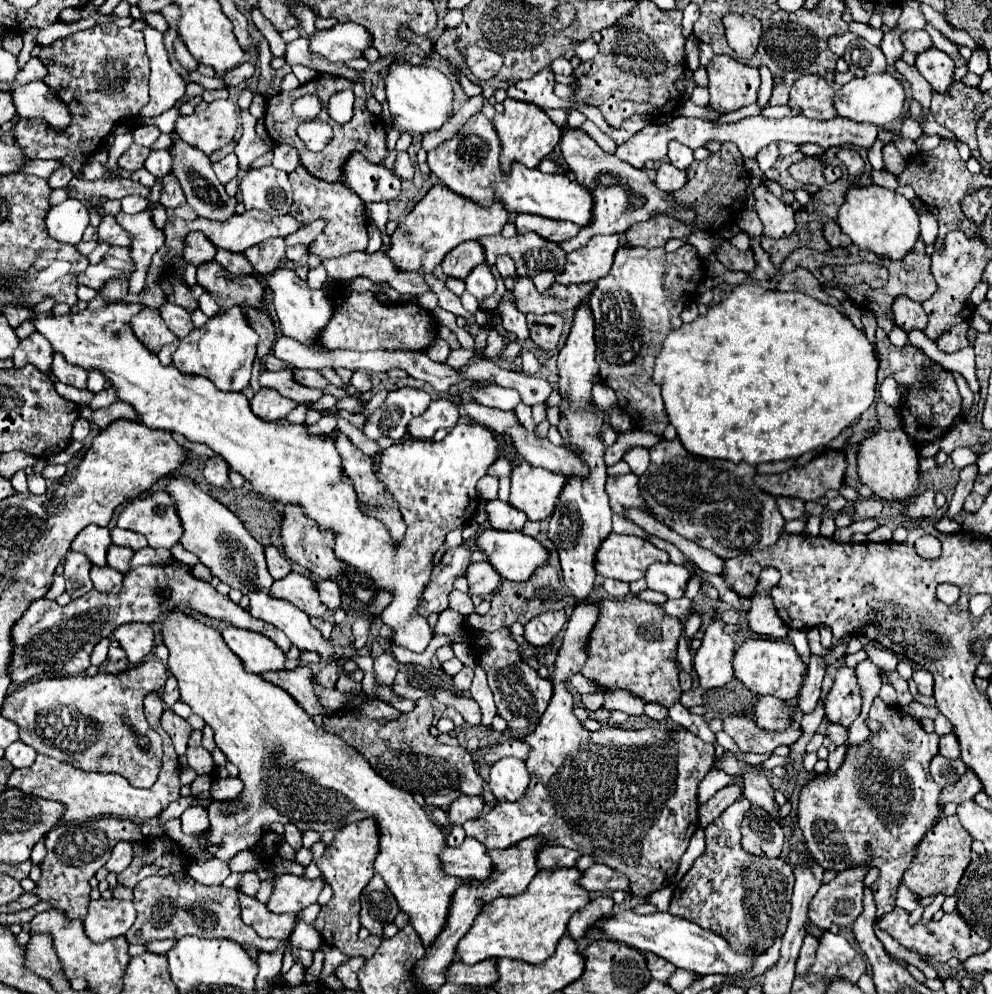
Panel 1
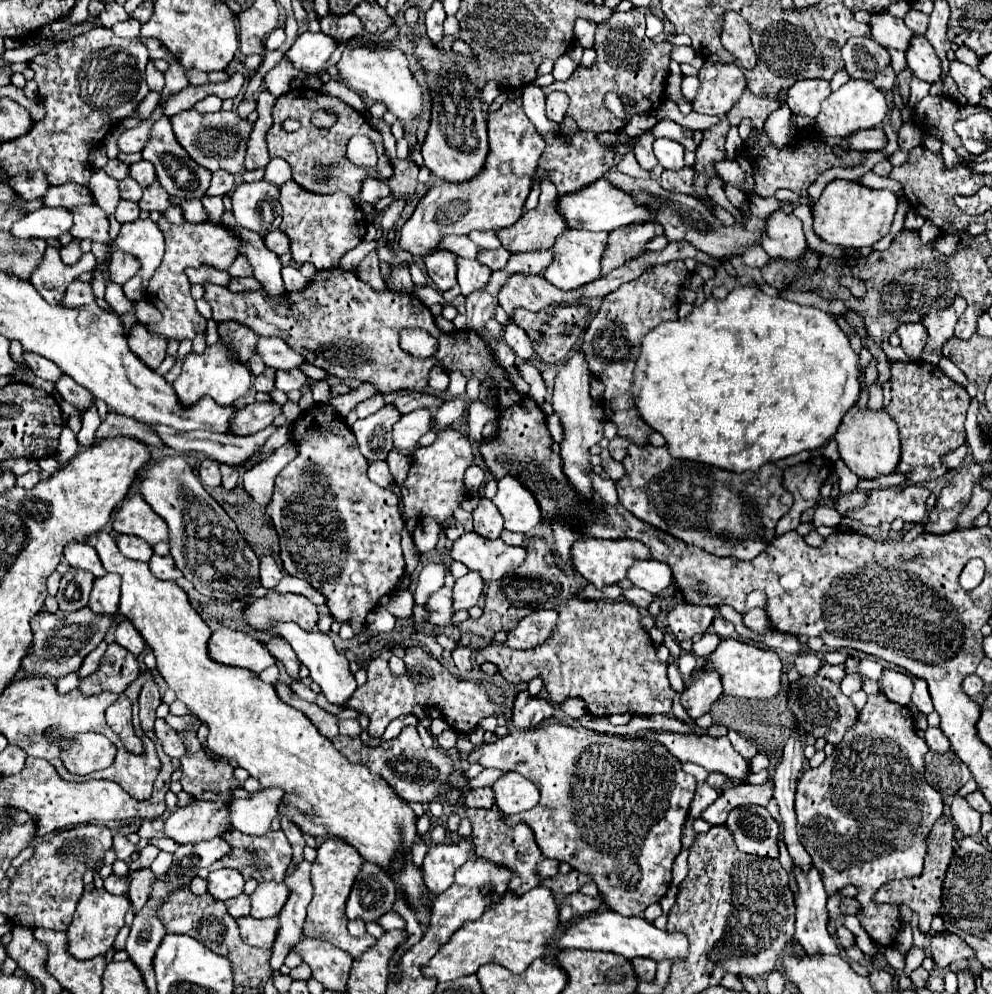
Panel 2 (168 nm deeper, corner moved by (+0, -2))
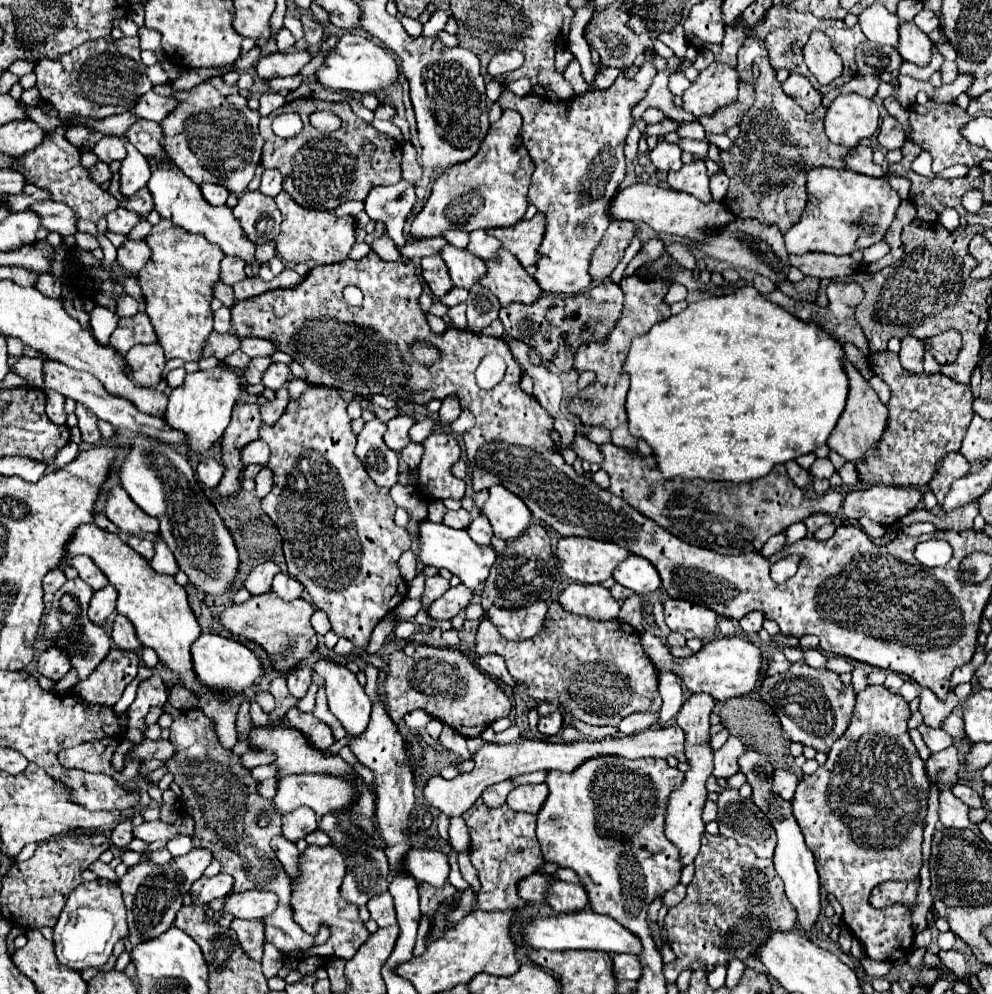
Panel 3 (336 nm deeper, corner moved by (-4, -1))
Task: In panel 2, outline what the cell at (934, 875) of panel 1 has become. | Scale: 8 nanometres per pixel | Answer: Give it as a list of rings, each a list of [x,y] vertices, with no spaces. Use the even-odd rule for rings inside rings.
[[[940,816],[938,822],[934,824],[930,836],[928,836],[928,854],[924,860],[924,870],[916,878],[902,878],[902,880],[892,880],[884,884],[876,900],[878,902],[888,902],[888,904],[908,904],[914,912],[920,914],[920,930],[928,932],[932,918],[940,912],[942,908],[942,878],[946,878],[946,868],[954,860],[954,824],[950,822],[950,816]]]

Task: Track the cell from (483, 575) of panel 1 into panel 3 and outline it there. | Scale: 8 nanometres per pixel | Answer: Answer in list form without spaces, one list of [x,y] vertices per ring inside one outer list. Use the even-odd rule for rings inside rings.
[[[464,585],[452,587],[438,601],[434,601],[434,605],[430,605],[430,613],[428,615],[434,621],[452,619],[454,615],[458,615],[460,611],[466,609],[470,599],[472,599],[472,591],[468,587],[464,587]]]

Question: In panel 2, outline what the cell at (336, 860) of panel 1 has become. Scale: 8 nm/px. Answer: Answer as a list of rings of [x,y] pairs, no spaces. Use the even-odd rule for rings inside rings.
[[[328,838],[318,846],[318,858],[312,862],[312,884],[314,898],[308,906],[308,916],[304,924],[304,936],[326,940],[340,950],[346,950],[354,958],[360,958],[376,940],[358,940],[348,934],[348,918],[346,918],[346,898],[350,896],[350,886],[354,886],[358,878],[358,870],[362,866],[362,856],[354,846],[342,842],[342,838]]]

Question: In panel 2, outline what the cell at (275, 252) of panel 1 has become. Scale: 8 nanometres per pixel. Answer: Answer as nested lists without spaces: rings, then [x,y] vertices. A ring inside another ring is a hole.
[[[238,256],[236,260],[234,260],[234,264],[228,268],[228,274],[230,276],[252,276],[252,266],[250,266],[250,262],[248,262],[248,258],[246,256]]]

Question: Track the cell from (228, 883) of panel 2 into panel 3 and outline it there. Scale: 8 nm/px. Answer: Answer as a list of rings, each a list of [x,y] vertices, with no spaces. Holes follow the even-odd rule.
[[[218,873],[216,877],[200,877],[190,887],[192,903],[204,905],[204,903],[210,903],[216,897],[226,897],[226,893],[232,891],[232,883],[234,883],[234,879],[226,873]]]

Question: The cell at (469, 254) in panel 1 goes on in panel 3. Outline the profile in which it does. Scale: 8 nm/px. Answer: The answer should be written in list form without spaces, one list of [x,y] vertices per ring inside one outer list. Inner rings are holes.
[[[438,255],[422,257],[420,267],[422,267],[422,277],[428,283],[432,295],[436,299],[444,297],[454,287],[450,277],[448,277],[448,269],[446,269],[446,263],[442,261],[442,257],[438,257]]]

